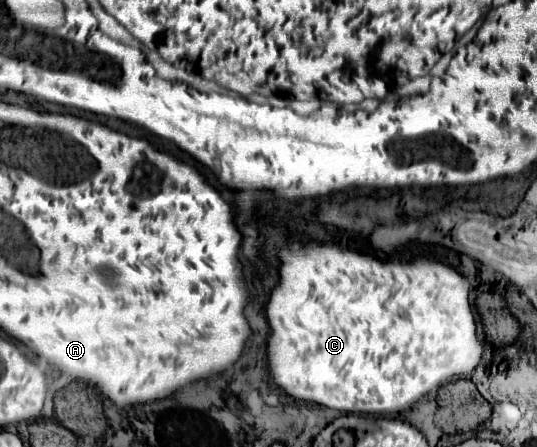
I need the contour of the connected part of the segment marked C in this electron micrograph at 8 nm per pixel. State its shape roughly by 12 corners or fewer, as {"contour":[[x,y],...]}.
{"contour":[[279,252],[269,372],[394,415],[483,352],[439,262]]}

